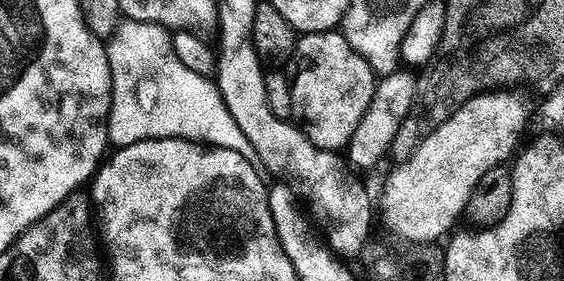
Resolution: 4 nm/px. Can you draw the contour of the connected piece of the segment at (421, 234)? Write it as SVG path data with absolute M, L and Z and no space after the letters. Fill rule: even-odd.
M497 89L492 93L482 93L474 95L472 99L461 105L461 108L451 117L447 117L447 121L443 121L431 132L426 139L421 142L419 149L415 149L415 153L411 153L411 157L407 161L397 163L394 166L394 171L390 173L389 180L385 183L385 188L381 191L381 203L379 199L379 219L385 222L385 227L393 235L398 235L398 240L404 241L406 244L412 245L415 243L432 243L440 240L440 235L448 236L450 232L458 226L457 218L461 219L465 214L465 206L468 204L468 199L471 197L472 191L479 184L479 181L486 176L489 169L495 169L502 166L514 154L514 147L517 141L517 134L525 127L525 107L519 100L505 89Z

